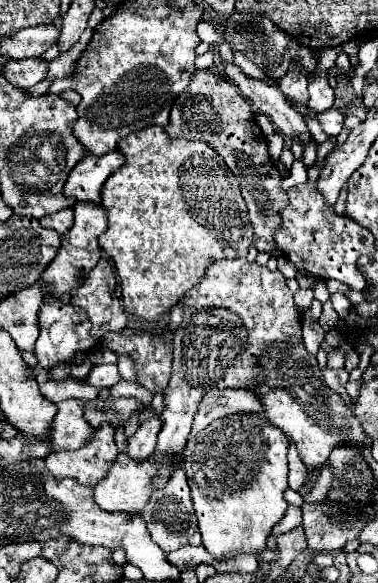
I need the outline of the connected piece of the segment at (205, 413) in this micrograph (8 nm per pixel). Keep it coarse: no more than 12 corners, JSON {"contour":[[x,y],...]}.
{"contour":[[209,389],[191,433],[237,413],[261,413],[251,389]]}

